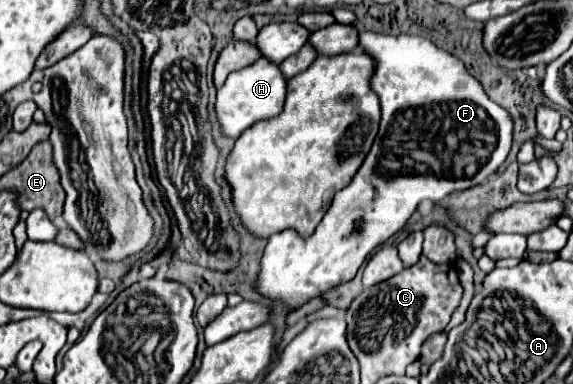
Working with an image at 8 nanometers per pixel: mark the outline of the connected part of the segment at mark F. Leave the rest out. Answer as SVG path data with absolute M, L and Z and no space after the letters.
M358 30L358 36L360 48L376 60L370 88L378 94L382 106L380 130L354 180L334 196L330 208L310 238L304 240L294 230L284 230L270 236L260 260L260 272L254 290L262 298L280 302L286 308L300 308L322 292L350 282L364 258L376 246L396 234L422 200L432 200L438 204L446 194L454 190L466 190L482 182L498 170L510 152L510 114L486 96L480 82L466 72L464 64L456 56L444 52L422 36L388 36L370 30Z

